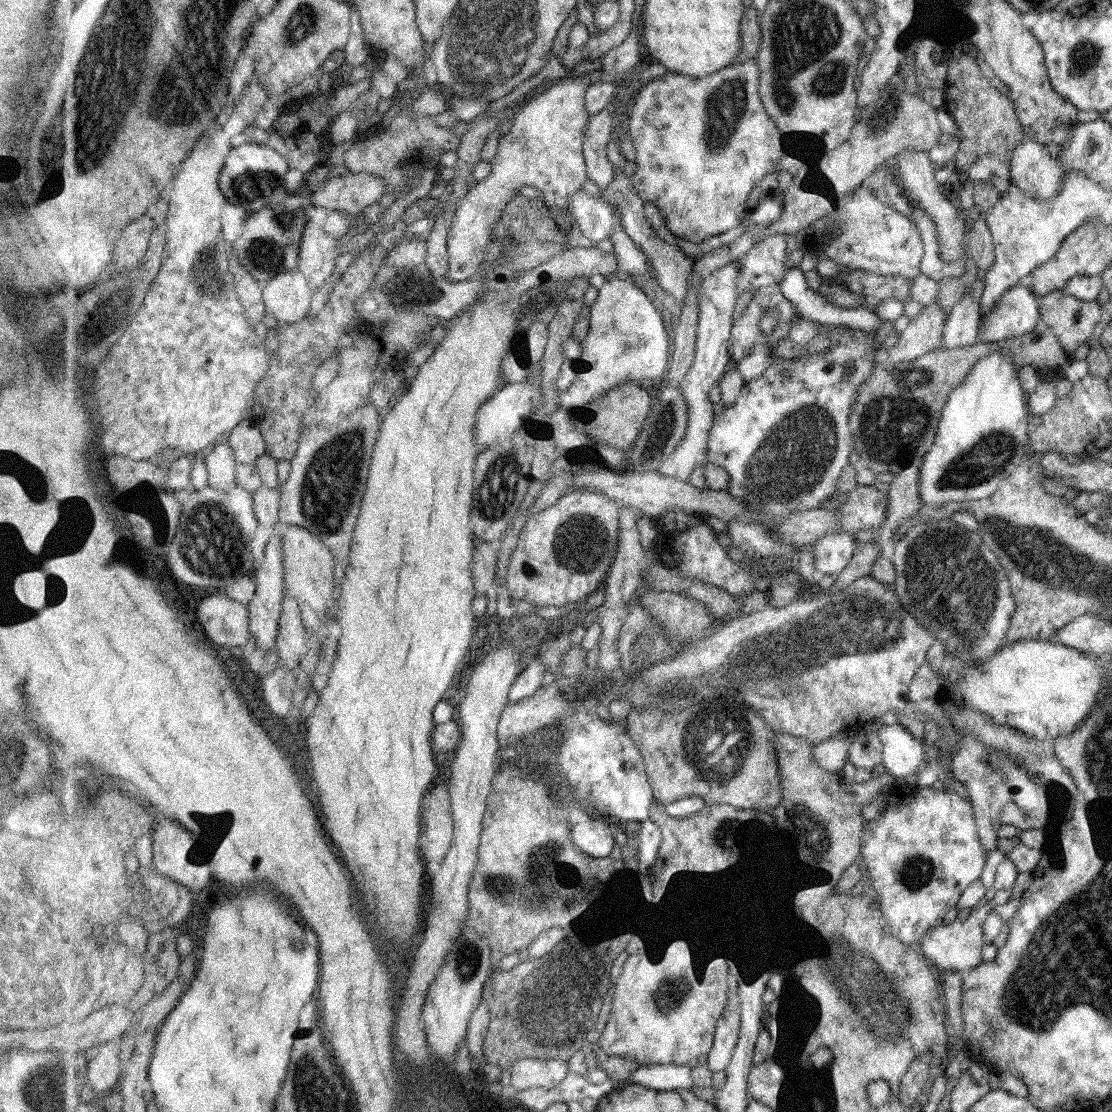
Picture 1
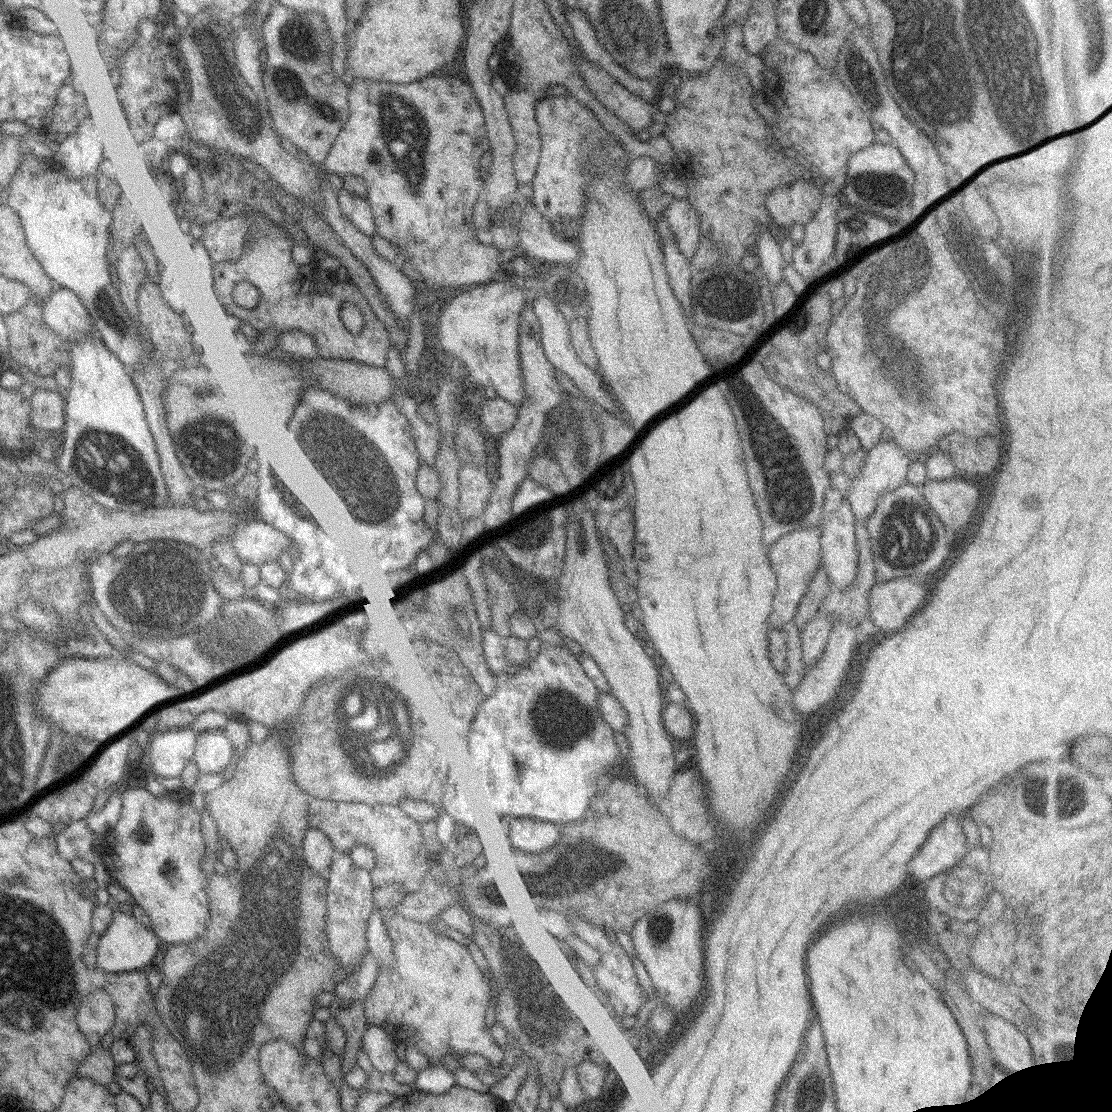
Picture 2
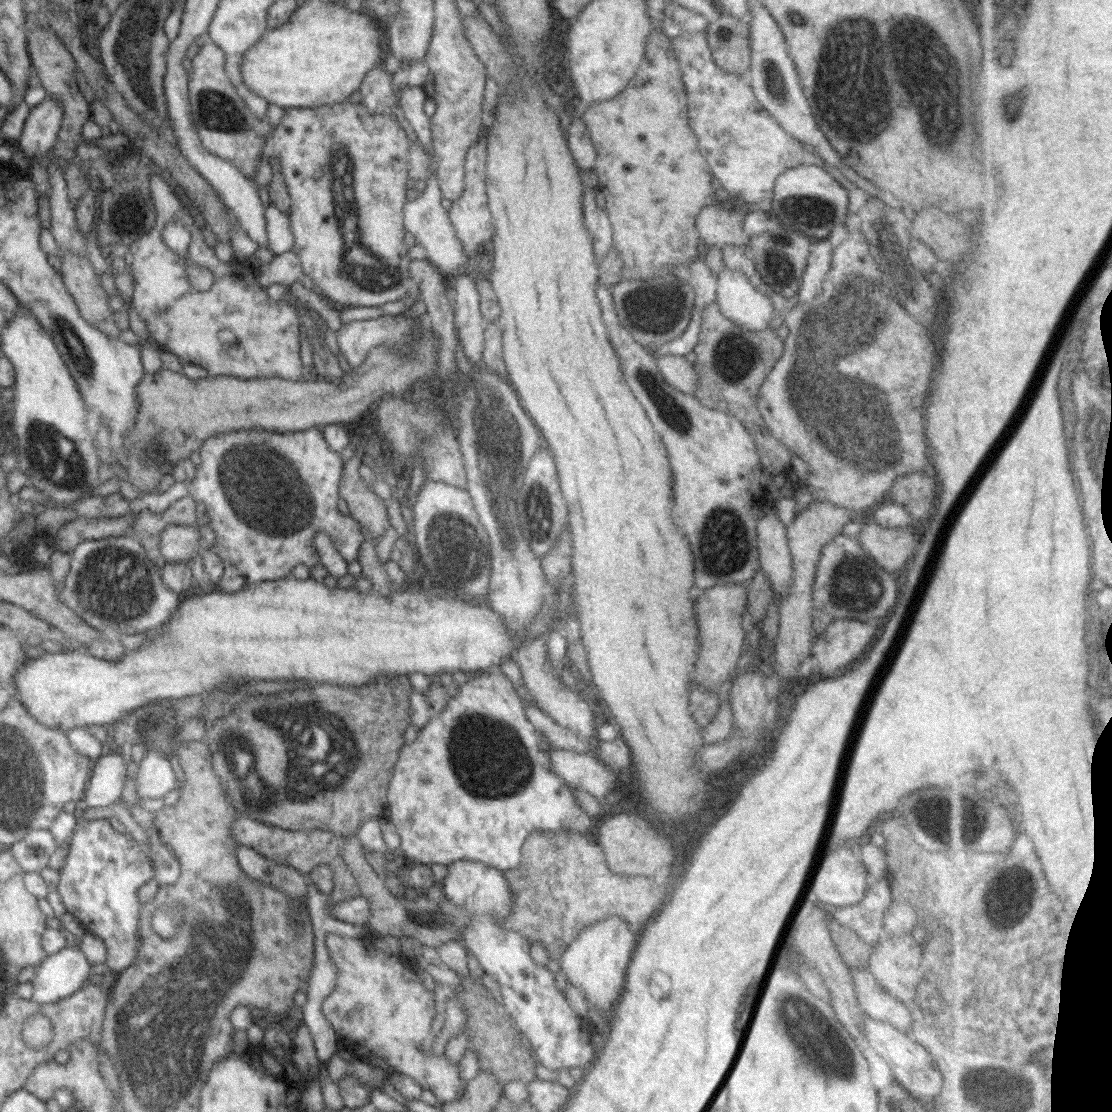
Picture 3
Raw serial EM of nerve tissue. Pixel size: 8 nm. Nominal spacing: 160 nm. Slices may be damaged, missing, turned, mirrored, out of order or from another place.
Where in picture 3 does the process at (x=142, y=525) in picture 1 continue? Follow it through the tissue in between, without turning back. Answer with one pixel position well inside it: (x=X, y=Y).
(x=890, y=547)

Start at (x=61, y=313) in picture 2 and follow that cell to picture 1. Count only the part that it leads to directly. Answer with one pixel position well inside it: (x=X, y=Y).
(x=1016, y=313)

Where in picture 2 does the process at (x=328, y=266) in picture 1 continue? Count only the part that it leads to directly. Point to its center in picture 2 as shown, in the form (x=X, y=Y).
(x=818, y=245)

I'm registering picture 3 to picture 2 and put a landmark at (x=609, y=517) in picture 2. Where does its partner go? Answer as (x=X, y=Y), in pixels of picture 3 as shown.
(x=545, y=560)

